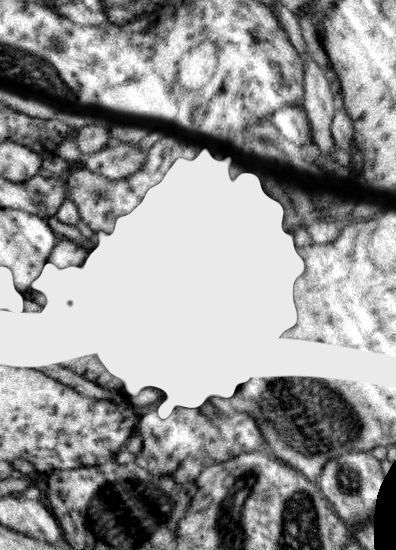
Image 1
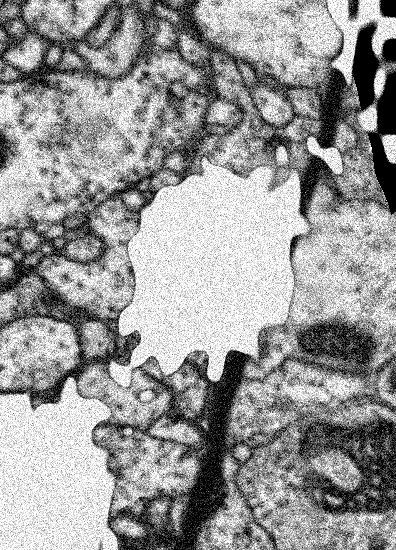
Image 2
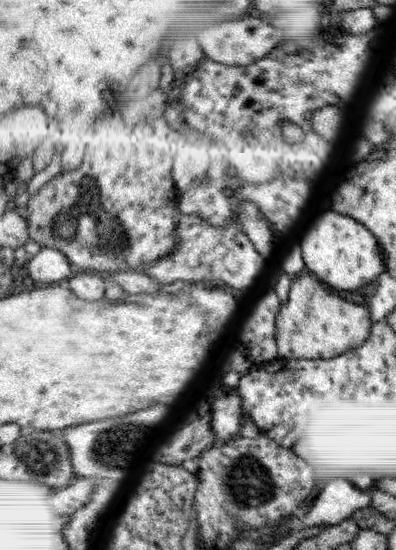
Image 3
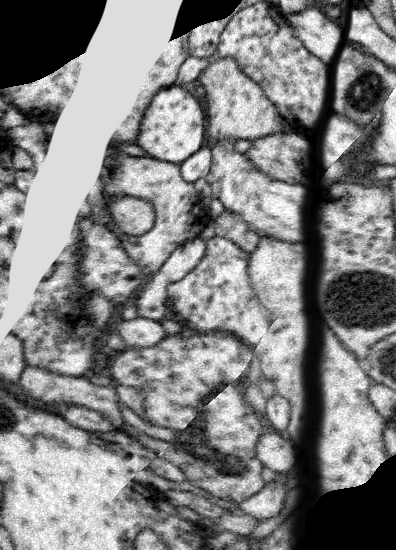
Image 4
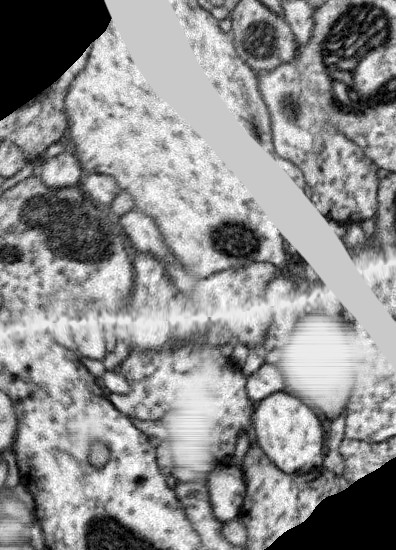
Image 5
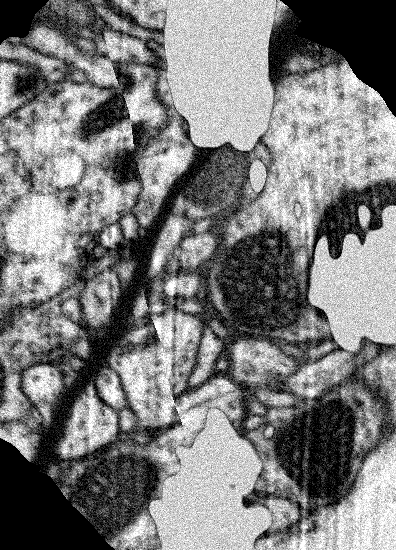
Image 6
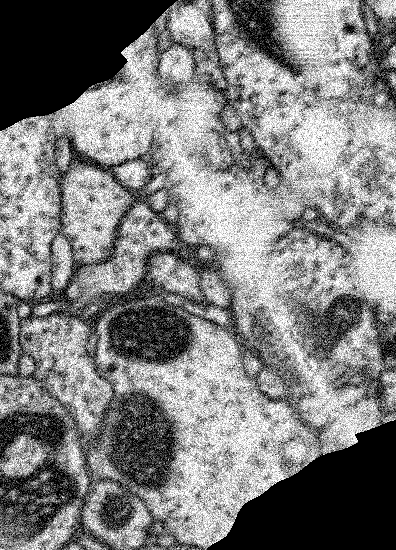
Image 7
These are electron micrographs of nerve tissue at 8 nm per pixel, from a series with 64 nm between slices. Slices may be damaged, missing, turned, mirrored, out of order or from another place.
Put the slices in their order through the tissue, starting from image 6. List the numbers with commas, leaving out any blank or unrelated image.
6, 1, 7, 2, 5, 3, 4

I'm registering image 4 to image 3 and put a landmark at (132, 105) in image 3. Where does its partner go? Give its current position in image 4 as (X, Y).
(109, 423)

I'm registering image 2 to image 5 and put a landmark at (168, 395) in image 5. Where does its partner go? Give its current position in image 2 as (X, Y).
(122, 251)

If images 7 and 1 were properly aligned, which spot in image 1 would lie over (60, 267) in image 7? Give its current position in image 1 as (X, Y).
(115, 401)

